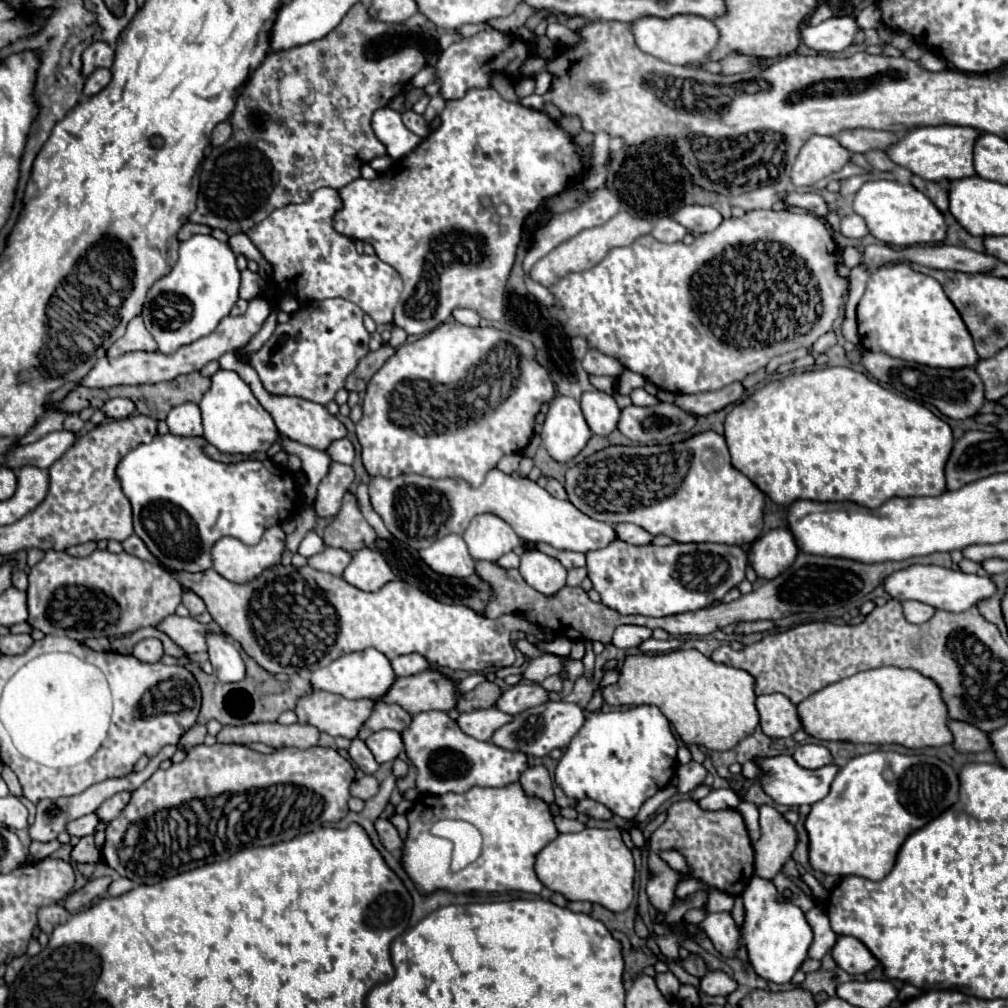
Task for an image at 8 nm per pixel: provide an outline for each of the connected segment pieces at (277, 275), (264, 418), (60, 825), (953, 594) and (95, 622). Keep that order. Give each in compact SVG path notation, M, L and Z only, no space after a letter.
M321 187L317 193L309 197L309 201L299 205L285 205L281 209L275 209L265 221L249 229L247 237L253 241L253 245L261 251L265 261L271 265L271 277L269 277L269 289L279 297L283 293L289 293L297 301L315 301L315 299L329 299L329 297L343 297L347 301L353 301L367 313L377 325L387 325L393 321L393 309L401 295L401 277L399 273L383 263L379 257L371 257L365 253L359 253L355 249L355 241L351 237L345 237L335 231L335 213L343 207L339 189Z
M219 369L211 377L211 381L213 381L211 389L199 403L205 441L215 445L221 453L243 453L243 455L257 451L265 453L279 435L273 417L261 407L261 403L255 399L251 389L241 381L241 377L237 377L237 373Z
M161 751L157 757L153 757L153 759L149 761L149 765L147 765L143 771L139 771L139 773L129 773L129 775L119 777L119 779L109 779L109 781L95 783L95 785L91 785L87 791L83 791L81 795L61 797L61 799L41 799L41 801L35 805L35 807L37 807L37 813L35 813L33 825L29 825L29 837L31 837L33 841L39 841L39 843L49 843L49 841L57 839L57 835L59 835L61 831L65 831L65 825L67 825L69 821L73 821L73 819L77 819L77 817L83 817L83 815L89 815L89 813L95 813L95 811L101 807L101 803L103 803L105 799L109 799L111 795L115 795L115 793L119 793L119 791L135 791L137 787L141 787L141 785L159 769L159 763L161 763L163 759L167 759L167 755Z
M911 565L911 567L897 571L891 577L887 577L885 579L885 591L897 601L915 599L915 601L933 605L935 609L961 613L961 611L975 607L977 603L981 603L985 599L991 599L997 591L997 585L993 583L993 579L989 575L985 575L985 577L969 575L963 571L953 571L953 569L937 567L937 565Z
M95 549L87 557L71 557L63 551L47 551L45 557L31 567L29 587L27 587L27 609L29 623L35 629L41 629L49 635L61 635L77 641L85 641L89 637L119 637L129 635L141 627L157 625L167 615L175 613L175 607L181 603L183 587L159 565L149 561L141 561L129 553L109 553Z

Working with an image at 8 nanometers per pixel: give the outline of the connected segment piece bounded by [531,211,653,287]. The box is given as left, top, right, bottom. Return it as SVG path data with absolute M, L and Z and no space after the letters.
M625 211L617 213L613 219L609 219L605 225L599 225L599 227L591 227L591 229L583 229L581 233L577 233L575 237L567 239L565 243L557 245L553 251L549 251L545 257L541 257L533 269L531 269L531 277L549 287L553 283L557 283L561 277L565 277L565 273L571 273L571 271L585 271L585 269L591 269L593 265L597 265L605 253L609 253L613 247L623 247L623 245L631 245L637 237L641 235L647 235L651 233L651 223L645 221L645 219L639 219L639 217L633 217Z

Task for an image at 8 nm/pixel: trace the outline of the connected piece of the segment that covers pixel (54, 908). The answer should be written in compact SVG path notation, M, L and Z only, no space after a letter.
M55 903L55 905L41 907L41 909L39 909L39 927L41 927L43 933L51 935L53 929L55 929L55 925L65 923L67 917L69 917L69 913L65 911L63 905L57 905L57 903Z

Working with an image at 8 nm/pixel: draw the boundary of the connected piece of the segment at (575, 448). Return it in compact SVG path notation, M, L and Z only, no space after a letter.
M555 395L541 429L541 441L555 461L573 459L591 439L591 429L585 423L579 401L565 395Z

